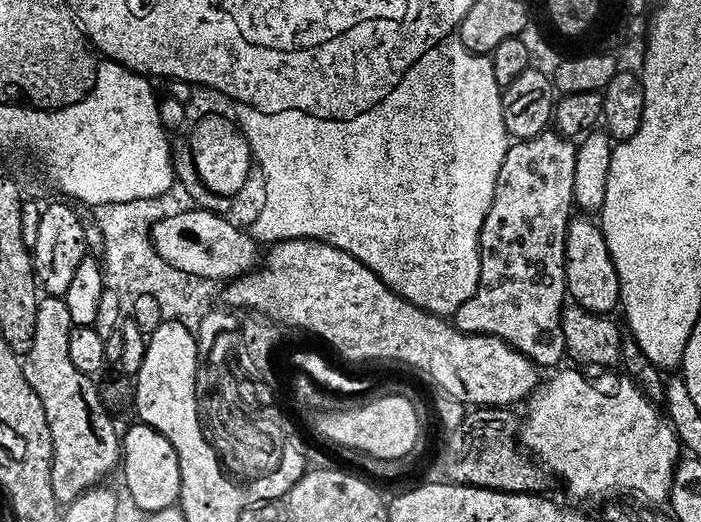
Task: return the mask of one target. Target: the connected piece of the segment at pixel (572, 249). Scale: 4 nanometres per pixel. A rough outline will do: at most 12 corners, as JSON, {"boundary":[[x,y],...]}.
{"boundary":[[573,219],[566,282],[575,307],[611,317],[620,279],[599,223]]}

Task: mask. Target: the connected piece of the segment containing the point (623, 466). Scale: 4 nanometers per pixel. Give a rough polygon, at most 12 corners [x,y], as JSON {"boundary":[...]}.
{"boundary":[[557,371],[523,447],[576,500],[663,505],[682,459],[627,375]]}

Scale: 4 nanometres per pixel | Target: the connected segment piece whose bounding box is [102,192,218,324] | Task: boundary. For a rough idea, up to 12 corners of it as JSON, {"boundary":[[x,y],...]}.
{"boundary":[[171,192],[103,211],[105,285],[124,318],[141,296],[194,324],[218,288],[166,264],[151,225],[183,211]]}

